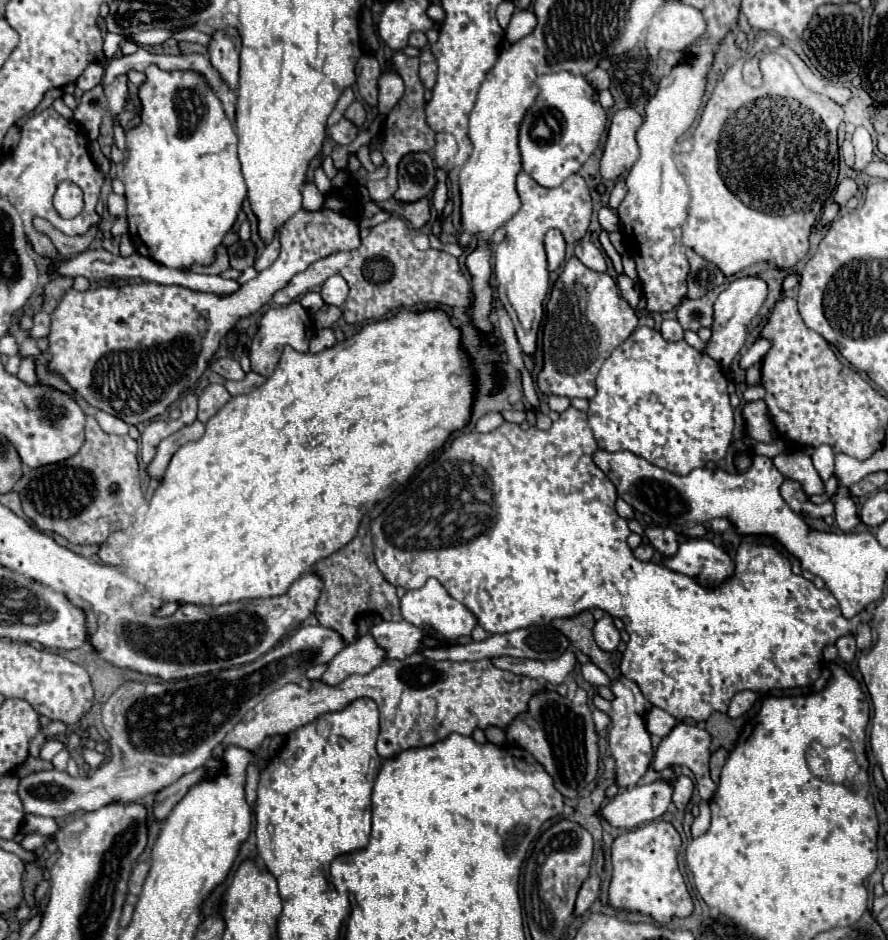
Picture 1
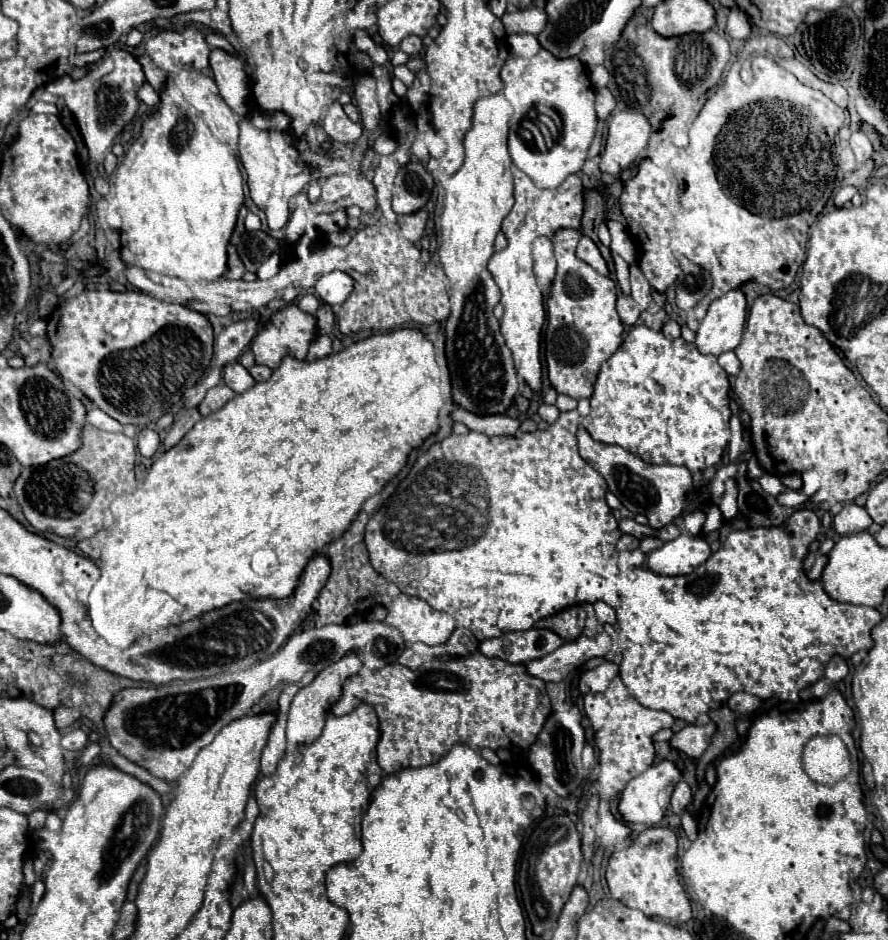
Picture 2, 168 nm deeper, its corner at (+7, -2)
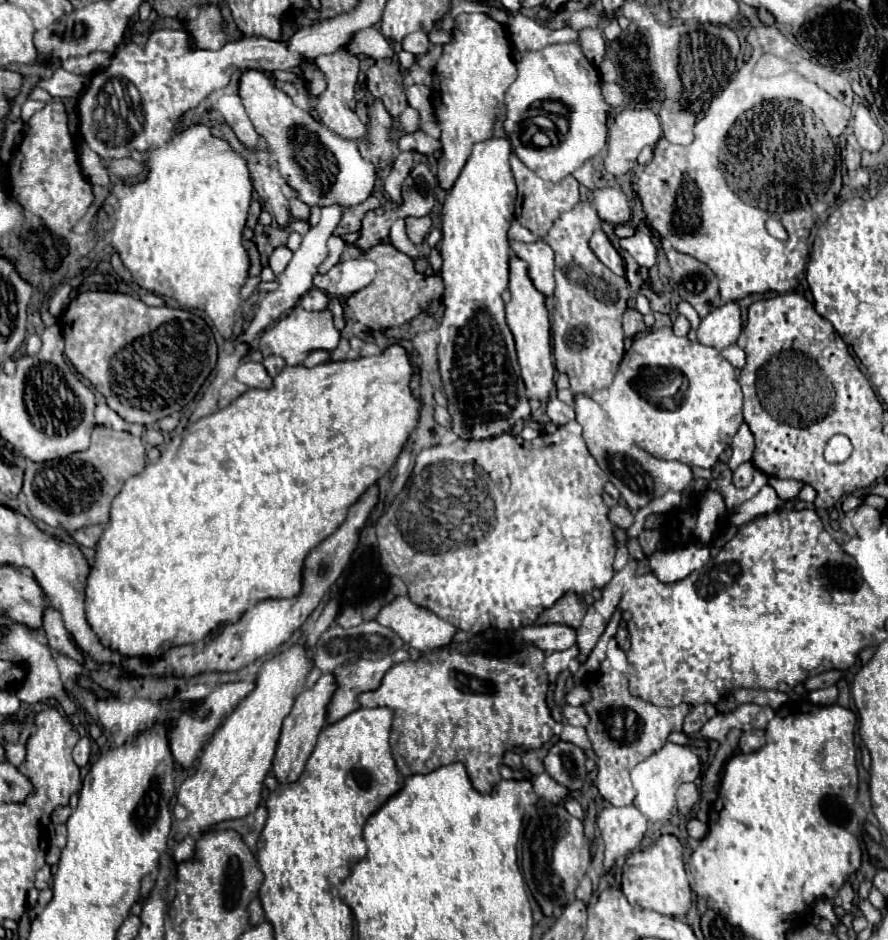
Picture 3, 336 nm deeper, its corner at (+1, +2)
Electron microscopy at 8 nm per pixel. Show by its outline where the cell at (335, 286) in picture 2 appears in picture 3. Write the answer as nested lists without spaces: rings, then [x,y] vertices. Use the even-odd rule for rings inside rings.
[[[345,260],[335,264],[327,274],[313,278],[315,288],[337,298],[347,298],[365,288],[375,278],[375,264],[371,260]]]

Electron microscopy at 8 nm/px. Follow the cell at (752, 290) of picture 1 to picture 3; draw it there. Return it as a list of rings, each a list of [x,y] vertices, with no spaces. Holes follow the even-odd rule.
[[[729,302],[725,306],[711,310],[705,318],[701,318],[701,324],[697,328],[697,340],[699,344],[723,350],[737,342],[741,328],[743,322],[741,322],[739,304]]]

